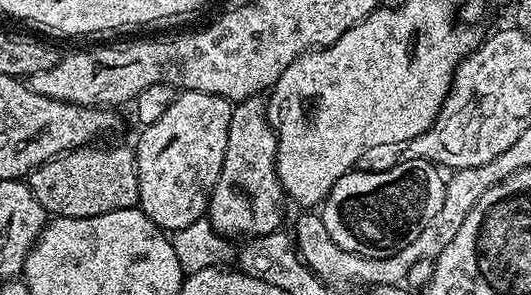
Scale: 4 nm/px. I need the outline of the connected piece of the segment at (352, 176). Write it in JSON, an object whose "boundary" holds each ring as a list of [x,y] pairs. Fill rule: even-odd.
{"boundary":[[[406,159],[380,172],[346,172],[335,183],[321,205],[321,215],[325,230],[341,250],[369,258],[392,256],[433,222],[441,210],[444,177],[439,177],[440,169],[430,159]]]}

